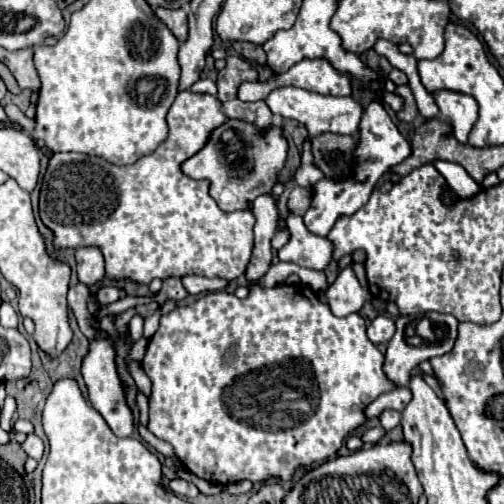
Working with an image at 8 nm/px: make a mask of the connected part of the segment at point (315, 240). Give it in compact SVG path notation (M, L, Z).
M288 216L288 228L292 232L290 242L278 250L280 260L284 262L296 262L310 270L324 270L332 262L334 244L328 238L316 236L306 230L302 224L302 216Z

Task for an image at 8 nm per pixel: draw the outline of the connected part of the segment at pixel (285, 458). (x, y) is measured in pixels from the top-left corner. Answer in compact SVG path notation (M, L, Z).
M256 284L250 288L250 294L244 300L236 298L232 292L226 292L226 290L208 292L206 296L198 298L192 304L178 306L170 314L162 316L156 334L148 340L148 348L146 348L146 356L142 360L142 366L144 366L146 376L152 380L148 430L154 436L158 436L174 446L176 456L180 458L180 462L184 464L184 468L188 472L192 472L194 476L204 478L208 482L216 482L216 484L232 484L232 482L240 482L240 480L252 480L252 482L280 480L280 482L286 482L286 480L292 480L292 474L296 472L296 468L322 464L322 462L334 458L336 452L340 450L342 442L364 424L364 420L366 420L364 408L370 402L374 402L382 392L396 388L394 382L388 380L382 370L384 354L366 336L364 318L360 314L336 318L330 312L328 304L322 302L316 296L316 292L306 284L298 284L298 286L280 284L274 288L264 288L264 286Z

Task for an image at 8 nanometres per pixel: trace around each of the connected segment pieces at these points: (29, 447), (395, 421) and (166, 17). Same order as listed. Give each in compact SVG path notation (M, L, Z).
M30 434L30 436L26 438L26 442L22 444L22 450L24 450L30 458L40 460L40 458L42 458L42 452L44 452L44 444L42 444L42 440L40 440L38 436Z
M384 410L384 412L378 416L378 420L380 420L380 426L382 426L384 430L392 430L392 428L396 428L396 426L400 424L400 414L398 414L396 410Z
M156 8L156 16L170 28L170 32L184 42L188 38L188 18L184 10L168 10L168 8Z

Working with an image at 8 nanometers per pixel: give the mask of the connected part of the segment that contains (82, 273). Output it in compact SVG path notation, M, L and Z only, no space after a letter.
M94 246L76 248L78 278L82 284L96 284L104 278L104 258L102 252Z

